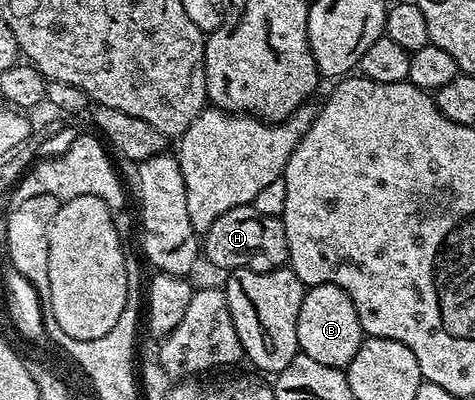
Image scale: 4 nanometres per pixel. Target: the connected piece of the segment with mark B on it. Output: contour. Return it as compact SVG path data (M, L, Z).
M330 283L310 287L299 305L297 322L297 346L300 354L319 361L322 365L331 365L342 369L348 368L349 362L359 353L363 342L363 332L359 313L343 289Z

